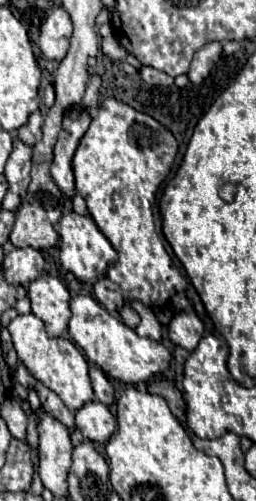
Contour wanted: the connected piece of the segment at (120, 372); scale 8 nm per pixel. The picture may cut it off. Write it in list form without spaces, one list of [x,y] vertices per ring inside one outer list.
[[[77,295],[71,301],[69,335],[73,337],[77,347],[83,349],[87,359],[93,361],[105,375],[129,385],[137,385],[151,379],[153,375],[163,373],[171,361],[171,353],[165,345],[147,337],[139,337],[131,327],[123,325],[121,319],[109,315],[101,303],[87,295]]]

